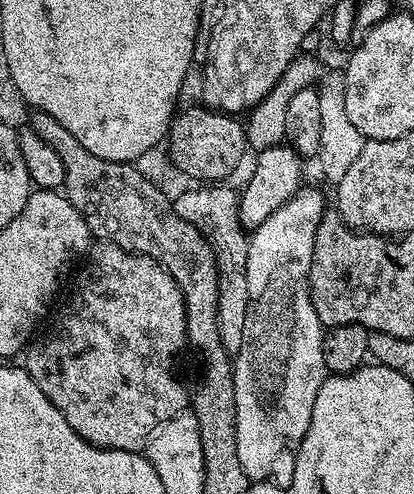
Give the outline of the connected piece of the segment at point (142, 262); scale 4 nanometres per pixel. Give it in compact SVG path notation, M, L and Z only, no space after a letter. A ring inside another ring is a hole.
M93 242L79 267L80 272L68 296L67 291L63 296L64 304L48 332L29 342L23 366L34 385L70 421L70 429L86 442L111 451L143 452L149 437L190 403L189 388L184 388L176 372L176 358L188 343L184 294L161 263L122 249L117 243Z

